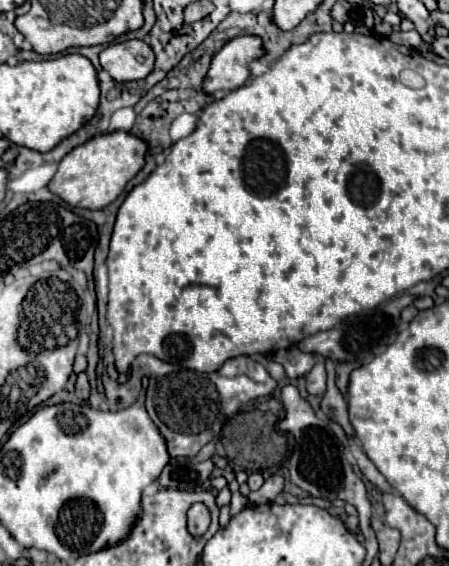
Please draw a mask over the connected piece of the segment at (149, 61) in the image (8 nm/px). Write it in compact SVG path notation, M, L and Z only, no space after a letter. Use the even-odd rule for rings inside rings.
M124 40L100 52L102 68L118 82L142 80L154 68L154 52L146 40Z

